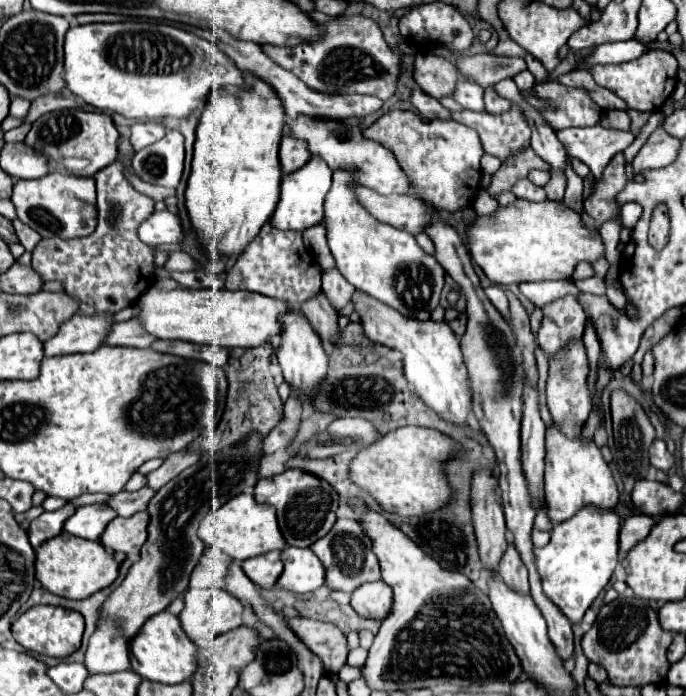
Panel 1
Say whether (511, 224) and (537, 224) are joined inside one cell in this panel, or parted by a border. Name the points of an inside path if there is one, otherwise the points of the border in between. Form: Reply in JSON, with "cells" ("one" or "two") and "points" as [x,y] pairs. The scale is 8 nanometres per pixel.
{"cells":"one","points":[[525,229]]}

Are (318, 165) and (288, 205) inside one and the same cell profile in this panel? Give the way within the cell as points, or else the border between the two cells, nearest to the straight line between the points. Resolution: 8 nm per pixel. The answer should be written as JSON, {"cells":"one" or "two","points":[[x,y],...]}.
{"cells":"one","points":[[304,188]]}

